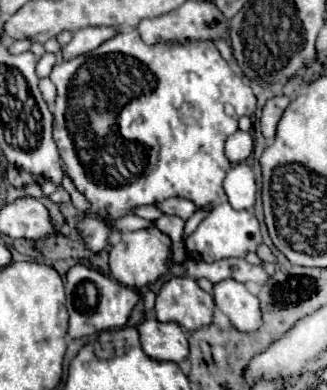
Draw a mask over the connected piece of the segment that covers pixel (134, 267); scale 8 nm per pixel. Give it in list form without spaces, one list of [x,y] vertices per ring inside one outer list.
[[[152,226],[136,232],[126,232],[122,234],[120,242],[110,248],[110,272],[114,280],[118,280],[124,286],[132,286],[132,288],[150,286],[168,272],[170,256],[172,256],[172,240],[158,228]]]

